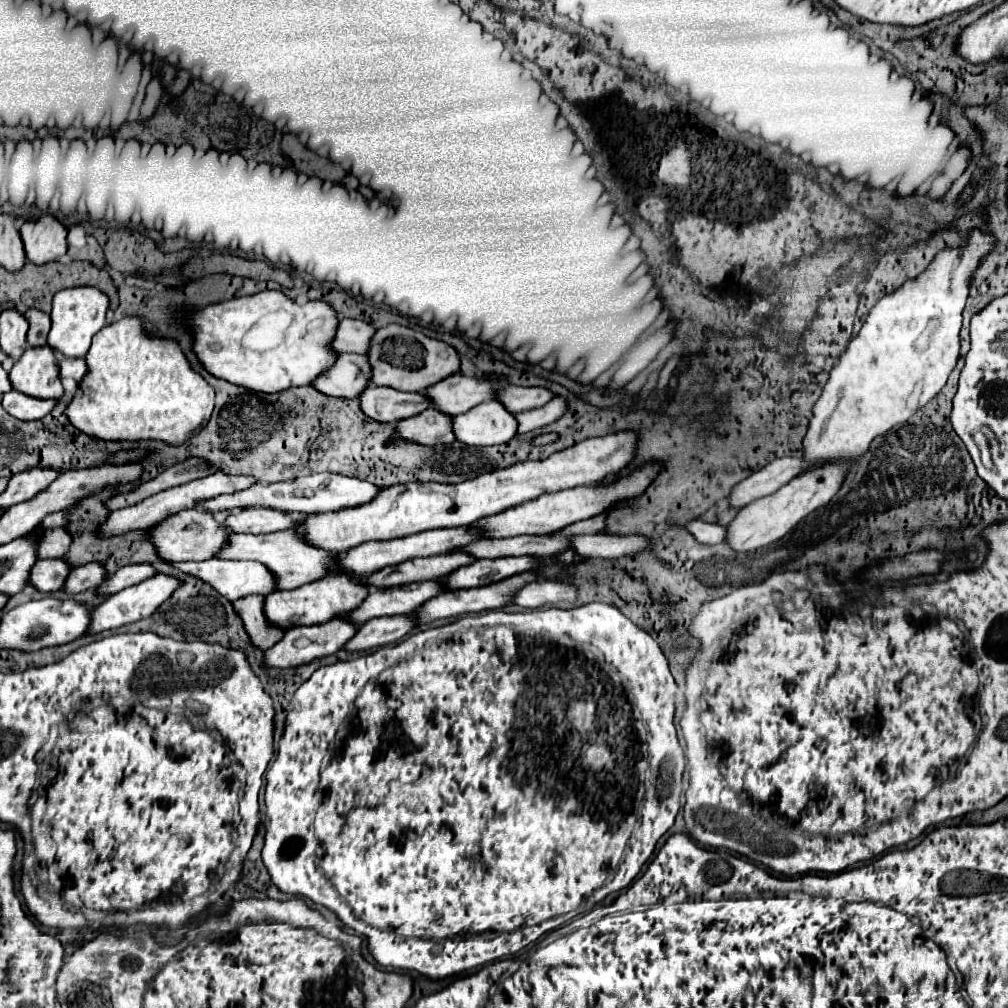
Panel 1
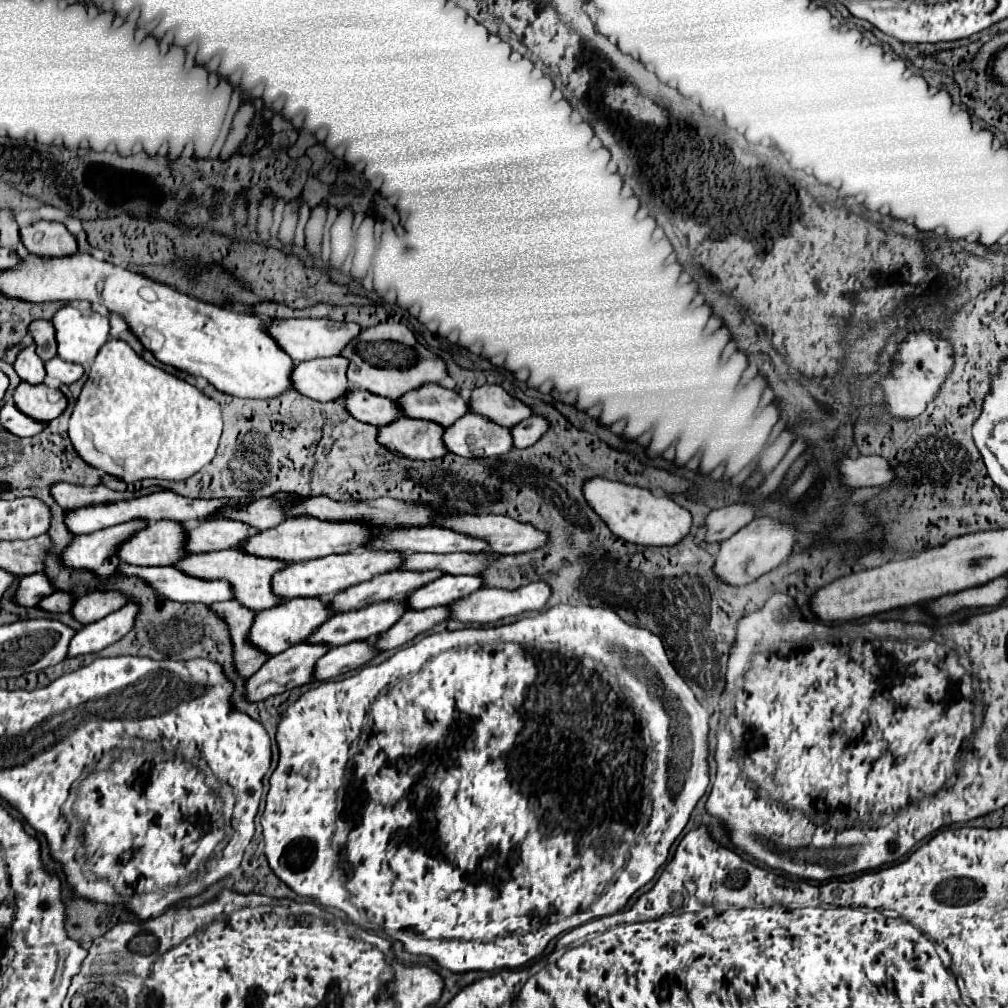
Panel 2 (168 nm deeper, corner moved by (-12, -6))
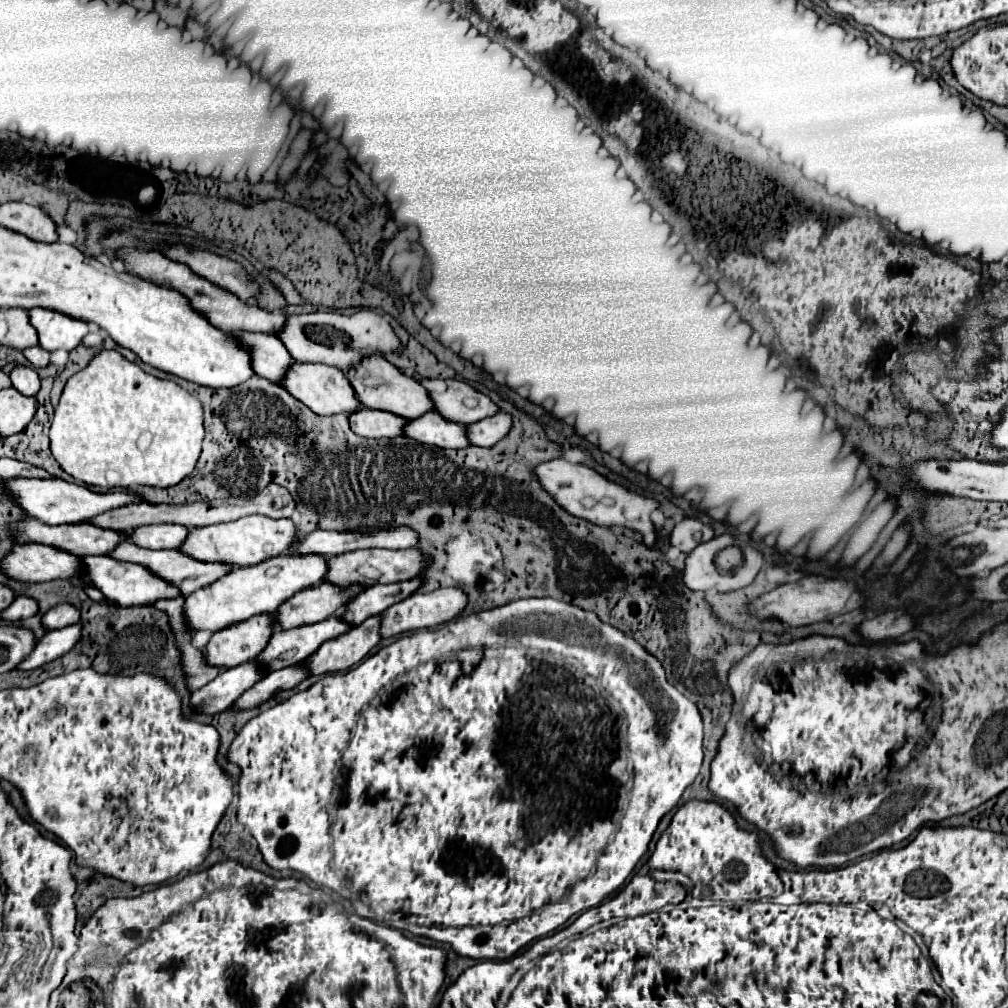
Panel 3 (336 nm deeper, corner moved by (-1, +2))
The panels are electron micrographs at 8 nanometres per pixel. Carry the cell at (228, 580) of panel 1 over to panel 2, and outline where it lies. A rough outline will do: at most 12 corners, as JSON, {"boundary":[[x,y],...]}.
{"boundary":[[135,567],[163,599],[181,603],[231,601],[225,579],[201,581],[177,567]]}

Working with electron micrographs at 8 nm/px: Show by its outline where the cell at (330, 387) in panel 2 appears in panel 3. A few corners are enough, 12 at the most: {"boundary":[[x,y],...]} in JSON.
{"boundary":[[232,331],[254,371],[280,383],[292,357],[268,333]]}

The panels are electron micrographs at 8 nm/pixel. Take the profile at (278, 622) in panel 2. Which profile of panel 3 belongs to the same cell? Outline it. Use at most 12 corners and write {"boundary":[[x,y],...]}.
{"boundary":[[272,615],[214,633],[204,661],[230,669],[256,659],[274,631]]}

